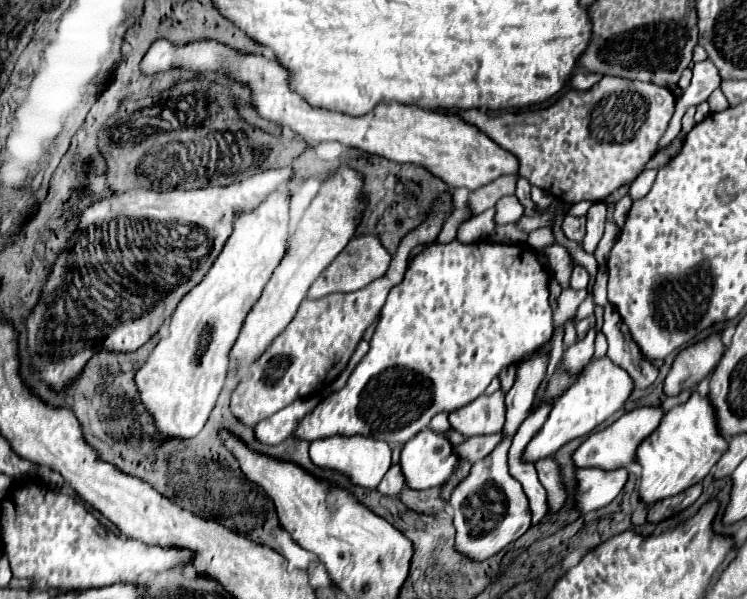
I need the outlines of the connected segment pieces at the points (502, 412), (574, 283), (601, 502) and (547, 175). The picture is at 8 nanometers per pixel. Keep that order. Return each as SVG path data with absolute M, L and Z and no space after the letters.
M500 389L492 395L480 395L474 403L460 407L450 413L452 429L460 431L464 437L470 435L490 435L502 431L506 421L506 393Z
M580 265L574 266L570 279L570 287L576 290L586 289L588 283L589 274L586 269Z
M576 469L576 509L580 513L590 513L612 503L622 491L628 479L628 471L614 469Z
M602 77L590 91L566 91L556 103L544 109L506 113L500 117L488 117L480 109L460 111L464 121L474 123L500 147L518 157L518 173L532 185L550 191L554 197L566 203L580 201L602 201L618 187L634 181L646 167L646 163L656 155L658 141L664 137L668 123L674 115L676 97L668 87L632 81L622 77Z

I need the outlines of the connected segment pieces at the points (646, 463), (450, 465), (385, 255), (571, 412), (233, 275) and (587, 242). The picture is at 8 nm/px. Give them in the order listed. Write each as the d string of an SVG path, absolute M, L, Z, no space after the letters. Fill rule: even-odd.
M692 391L690 399L664 411L656 431L646 437L636 451L636 461L642 465L642 479L638 493L646 505L652 505L664 497L672 497L688 489L690 485L702 481L710 469L718 463L726 451L728 441L718 435L714 427L714 409L710 407L710 397Z
M422 429L414 439L404 443L400 467L412 489L430 489L444 485L454 475L458 459L460 455L444 435Z
M362 235L362 237L354 237L338 255L338 259L334 259L334 263L330 263L330 267L326 267L326 271L322 271L322 275L316 279L316 283L310 287L308 291L308 299L318 299L330 293L352 293L358 291L362 287L366 287L374 279L384 275L384 271L390 265L390 253L382 247L382 243L374 237L374 235Z
M608 357L602 359L594 359L592 363L588 363L588 367L580 373L578 381L574 383L578 375L570 375L564 367L562 361L556 365L554 375L548 381L548 387L544 391L542 401L534 403L530 411L536 411L542 403L546 403L548 399L558 399L562 393L562 399L558 399L552 407L552 411L548 413L546 423L542 425L542 429L530 439L530 443L526 445L524 453L522 453L522 461L524 463L536 463L538 459L546 459L552 453L556 453L564 443L576 439L576 437L584 437L588 435L592 429L596 429L600 423L604 423L606 419L610 419L628 399L628 395L634 389L634 381L630 379L630 375L618 367L616 363L612 363ZM572 385L572 387L570 387ZM570 387L570 389L568 389ZM568 389L568 391L566 391Z
M288 189L274 191L272 195L266 197L264 203L260 203L250 213L242 213L234 221L234 233L226 241L222 253L218 255L206 277L192 291L188 291L184 299L178 303L166 335L160 339L160 343L150 353L148 361L136 373L140 399L156 419L156 427L162 439L174 439L174 437L190 439L202 431L216 403L216 397L224 385L228 373L228 353L232 351L240 335L248 311L258 301L264 285L268 283L272 271L276 269L276 265L284 255L284 237L288 233L288 201L290 201Z
M594 203L586 213L586 237L582 241L582 247L588 253L594 253L598 241L602 239L604 221L606 221L606 203Z

